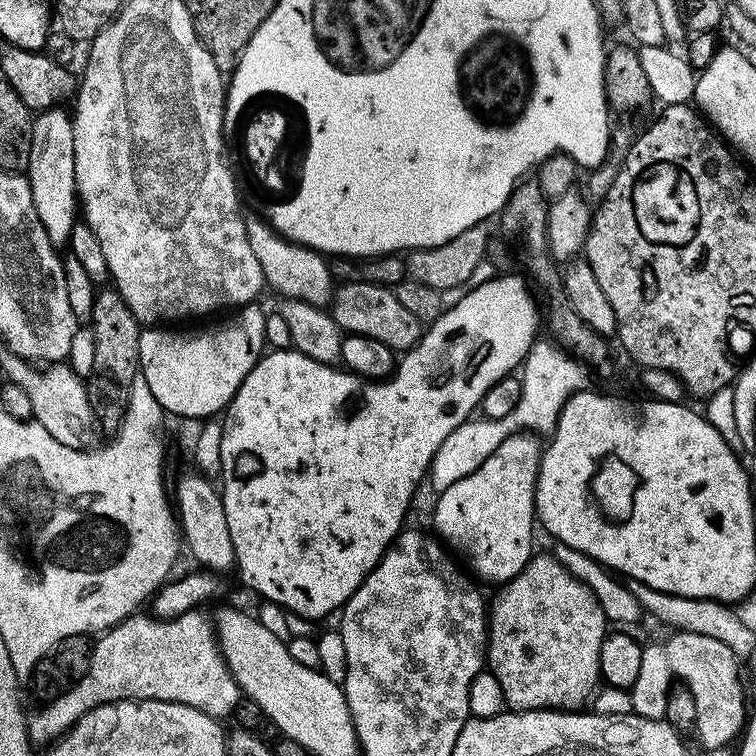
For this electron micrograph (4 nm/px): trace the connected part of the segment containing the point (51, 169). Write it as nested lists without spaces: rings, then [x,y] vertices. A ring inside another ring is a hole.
[[[60,106],[46,108],[33,119],[30,162],[26,173],[38,218],[42,218],[50,242],[57,246],[67,245],[72,227],[78,223],[74,130],[71,115],[64,110]]]

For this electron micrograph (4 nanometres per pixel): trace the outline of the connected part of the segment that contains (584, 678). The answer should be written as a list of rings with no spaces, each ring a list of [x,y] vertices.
[[[552,554],[533,555],[525,568],[498,592],[493,600],[491,597],[490,611],[486,616],[486,668],[492,671],[508,703],[505,705],[518,712],[538,712],[541,708],[583,709],[601,683],[600,651],[610,628],[602,606],[598,606],[598,598],[594,598],[588,586],[574,578]]]

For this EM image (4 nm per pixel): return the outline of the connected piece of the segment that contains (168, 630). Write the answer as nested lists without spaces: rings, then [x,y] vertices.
[[[200,610],[188,611],[171,620],[157,619],[152,614],[140,616],[133,614],[114,628],[109,628],[95,641],[90,670],[82,679],[69,688],[57,700],[49,700],[41,712],[27,717],[28,736],[33,745],[48,746],[60,739],[88,713],[100,704],[109,704],[115,700],[165,700],[175,704],[194,706],[206,714],[217,718],[235,713],[236,705],[242,699],[242,693],[220,654],[220,646],[210,620]]]

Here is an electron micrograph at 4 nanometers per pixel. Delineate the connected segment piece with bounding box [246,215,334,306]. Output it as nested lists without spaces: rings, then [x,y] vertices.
[[[257,216],[247,217],[246,238],[250,238],[250,247],[258,257],[258,266],[262,266],[265,285],[281,292],[279,295],[289,300],[301,300],[317,306],[327,305],[334,295],[334,277],[329,261],[314,249],[288,240],[267,219]]]

